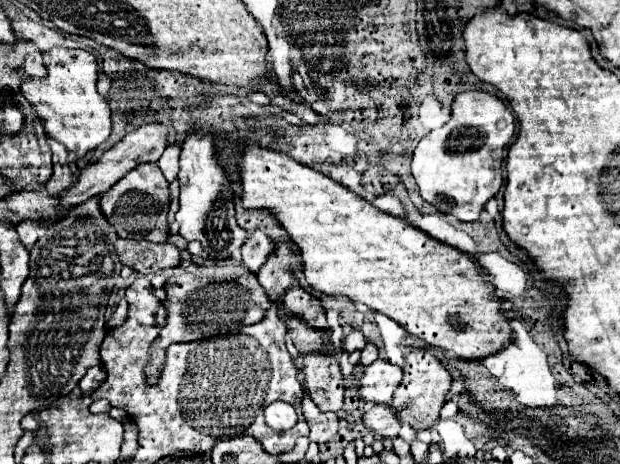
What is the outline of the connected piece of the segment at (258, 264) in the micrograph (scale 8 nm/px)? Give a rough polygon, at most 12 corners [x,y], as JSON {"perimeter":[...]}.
{"perimeter":[[264,232],[242,246],[242,266],[258,274],[274,252]]}

